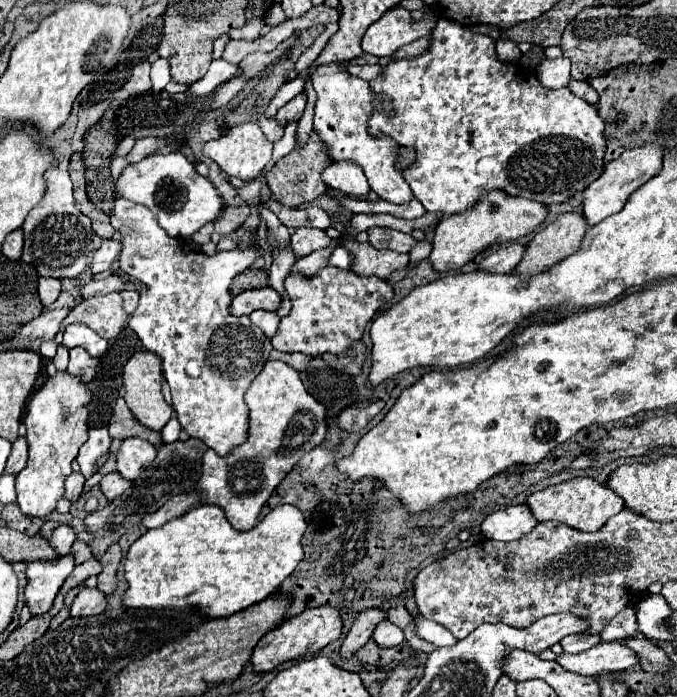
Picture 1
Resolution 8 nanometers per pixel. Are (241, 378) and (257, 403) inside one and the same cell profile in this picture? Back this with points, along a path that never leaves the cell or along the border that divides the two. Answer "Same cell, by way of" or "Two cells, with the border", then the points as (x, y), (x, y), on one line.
Two cells, with the border (232, 452), (236, 447), (245, 443), (247, 439), (249, 409), (245, 402), (246, 391), (250, 388), (252, 381), (262, 372), (264, 365), (269, 360)

